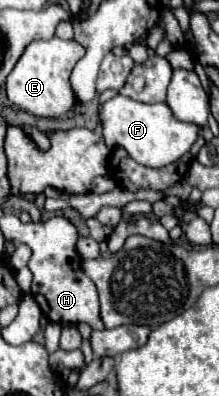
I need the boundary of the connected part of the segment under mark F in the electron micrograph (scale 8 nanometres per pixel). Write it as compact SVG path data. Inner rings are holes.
M116 95L106 101L98 113L98 125L108 147L122 147L136 163L146 167L166 167L178 161L190 151L192 143L198 139L200 129L194 123L182 123L174 119L166 103L140 103L124 95Z

